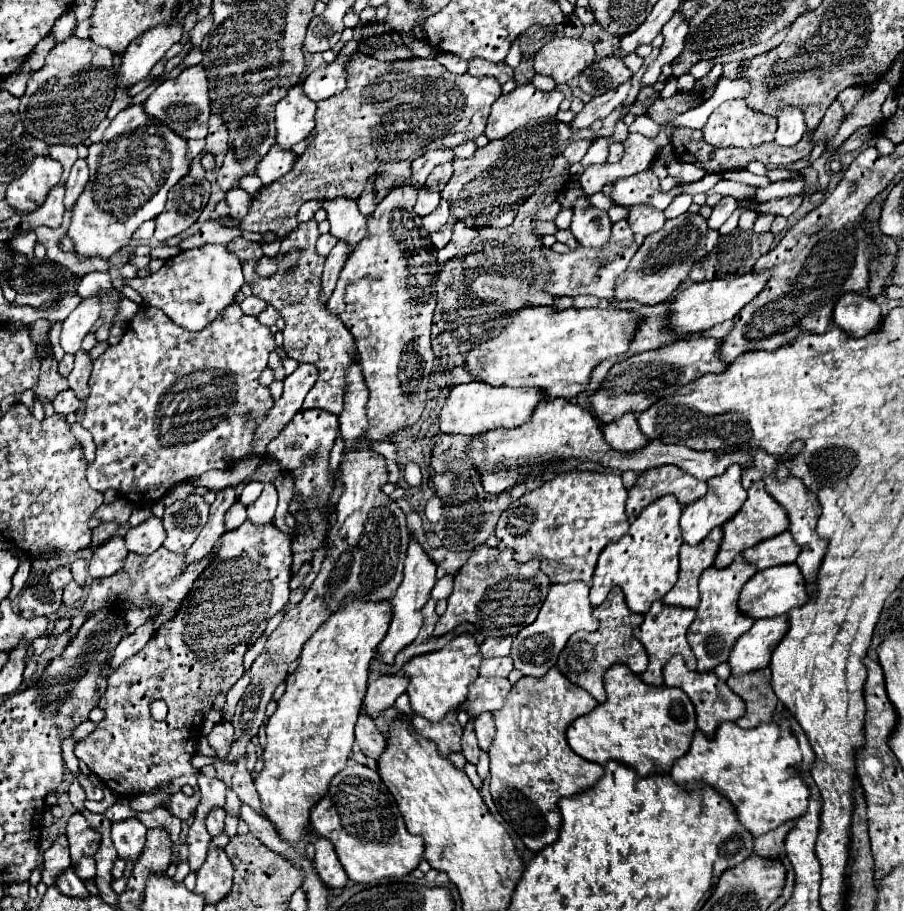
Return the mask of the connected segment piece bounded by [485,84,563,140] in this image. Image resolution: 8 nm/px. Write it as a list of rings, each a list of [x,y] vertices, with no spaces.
[[[533,84],[517,86],[511,94],[499,96],[499,100],[495,100],[495,104],[491,106],[485,136],[489,140],[499,140],[525,126],[529,120],[555,116],[561,102],[563,92],[559,90],[543,92],[537,90]]]

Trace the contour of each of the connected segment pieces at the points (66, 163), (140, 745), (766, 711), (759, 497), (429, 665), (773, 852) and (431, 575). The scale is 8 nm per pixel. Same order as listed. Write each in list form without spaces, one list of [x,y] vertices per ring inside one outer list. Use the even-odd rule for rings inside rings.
[[[49,146],[49,150],[51,150],[51,158],[55,158],[55,160],[59,160],[63,164],[63,180],[65,180],[69,176],[71,166],[79,158],[77,148],[75,146]]]
[[[245,520],[237,530],[225,532],[215,544],[213,562],[199,574],[183,608],[163,624],[149,640],[143,652],[125,660],[111,676],[105,696],[99,708],[105,710],[105,718],[97,724],[97,730],[85,740],[77,742],[75,756],[87,764],[87,768],[117,796],[129,798],[151,792],[167,792],[163,806],[181,820],[189,820],[199,806],[201,792],[195,790],[193,796],[185,796],[181,786],[193,780],[199,770],[191,766],[191,758],[199,746],[203,718],[211,710],[217,694],[227,694],[233,684],[243,676],[243,656],[253,646],[253,642],[265,632],[267,622],[289,602],[289,580],[291,580],[291,538],[283,534],[277,526],[265,524],[255,526]],[[153,700],[165,700],[169,714],[163,722],[153,720],[149,706]]]
[[[755,670],[741,676],[729,676],[729,688],[745,702],[745,714],[737,720],[741,728],[751,728],[765,722],[777,710],[777,696],[771,690],[771,670]]]
[[[763,480],[755,482],[751,488],[749,488],[749,498],[747,502],[743,504],[743,508],[739,510],[739,514],[735,518],[731,518],[729,522],[723,524],[723,530],[725,530],[725,536],[723,536],[723,546],[715,558],[715,568],[727,568],[735,554],[767,540],[767,538],[773,538],[773,536],[779,536],[781,532],[785,532],[789,528],[789,520],[787,520],[787,510],[783,510],[783,506],[771,498],[771,494],[767,494],[765,490],[765,484]]]
[[[459,634],[451,642],[447,642],[441,650],[429,652],[423,656],[411,658],[403,666],[403,674],[409,678],[407,696],[411,700],[411,708],[415,714],[437,722],[449,710],[457,710],[457,706],[467,698],[467,686],[479,676],[479,664],[483,656],[479,646],[471,634]]]
[[[785,822],[779,828],[763,834],[761,838],[755,838],[755,854],[765,856],[765,858],[775,858],[775,860],[785,858],[783,842],[785,842],[787,830],[791,830],[793,826],[795,826],[793,822]]]
[[[411,540],[409,544],[409,550],[407,550],[407,560],[405,560],[405,570],[403,570],[403,582],[401,586],[397,588],[395,596],[391,598],[391,604],[393,604],[393,620],[391,620],[391,626],[389,626],[389,632],[387,636],[383,638],[383,642],[377,646],[377,652],[381,656],[381,662],[385,664],[393,664],[395,662],[395,656],[399,650],[403,650],[407,644],[411,644],[415,640],[415,636],[419,634],[421,626],[423,626],[423,616],[421,616],[421,610],[423,606],[427,604],[429,600],[429,594],[437,582],[435,578],[435,564],[431,564],[431,560],[427,558],[427,554],[423,552],[423,548]]]

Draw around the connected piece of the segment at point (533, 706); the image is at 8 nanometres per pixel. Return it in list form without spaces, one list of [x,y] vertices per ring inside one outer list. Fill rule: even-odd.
[[[551,668],[543,678],[521,678],[511,688],[503,708],[493,712],[495,740],[489,748],[491,796],[499,814],[529,850],[543,850],[557,840],[561,828],[557,802],[591,788],[603,776],[603,766],[577,756],[565,740],[567,726],[595,706],[597,700],[589,692],[571,684],[557,668]]]

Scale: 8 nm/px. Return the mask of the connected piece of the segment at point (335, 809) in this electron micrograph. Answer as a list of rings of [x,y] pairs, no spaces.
[[[353,760],[331,780],[327,796],[311,808],[311,832],[333,844],[349,880],[359,884],[405,876],[423,860],[423,838],[407,832],[397,802],[379,772]]]

